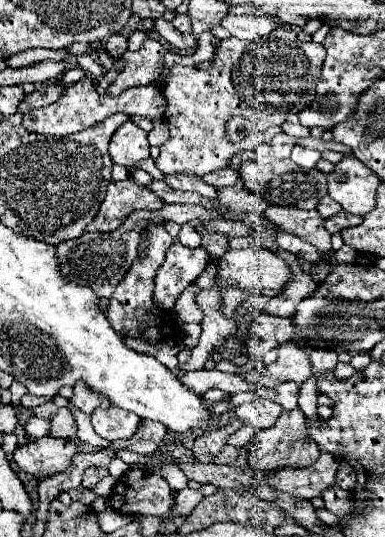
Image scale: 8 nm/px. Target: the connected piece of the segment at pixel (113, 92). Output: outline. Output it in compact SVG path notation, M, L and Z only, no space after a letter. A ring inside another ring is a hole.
M147 39L141 45L141 49L135 53L131 51L123 53L123 59L127 65L107 87L107 95L117 97L131 87L153 83L153 77L161 75L163 71L163 55L165 55L165 47L155 39Z

